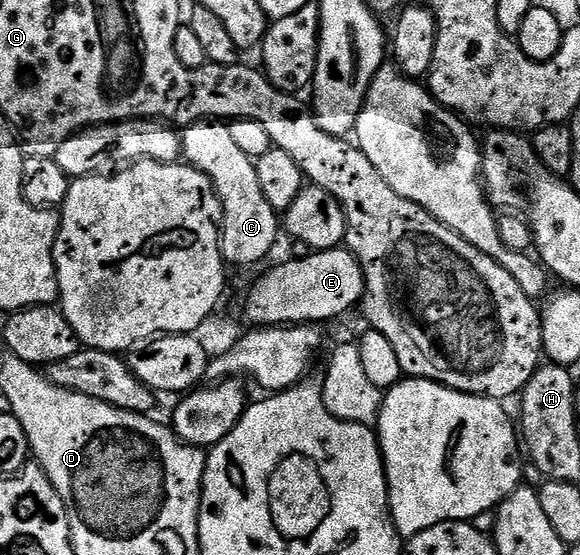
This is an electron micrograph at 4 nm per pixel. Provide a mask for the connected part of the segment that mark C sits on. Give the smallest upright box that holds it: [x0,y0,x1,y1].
[182,122,282,264]

